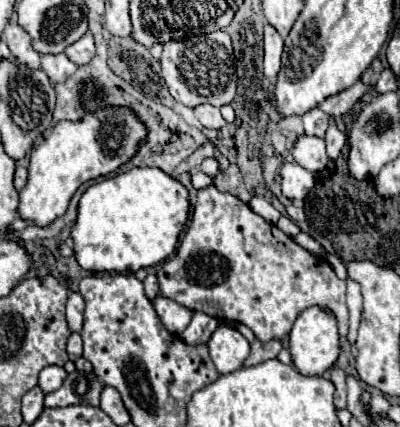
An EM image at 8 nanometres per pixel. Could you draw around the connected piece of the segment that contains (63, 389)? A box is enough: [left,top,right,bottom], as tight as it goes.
[46,370,102,408]

